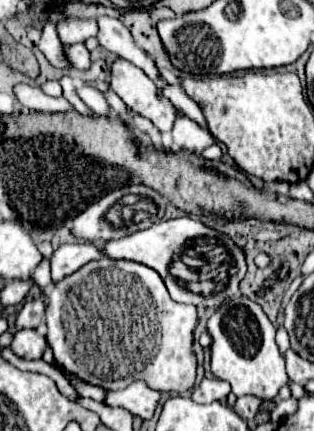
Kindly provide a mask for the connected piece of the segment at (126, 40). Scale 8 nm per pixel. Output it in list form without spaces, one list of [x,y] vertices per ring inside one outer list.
[[[101,16],[97,20],[97,24],[99,24],[99,36],[97,36],[99,44],[105,50],[117,54],[119,58],[131,60],[131,64],[143,68],[143,72],[147,72],[147,76],[151,76],[151,80],[159,88],[159,96],[163,96],[163,90],[165,90],[167,82],[163,80],[161,72],[157,70],[153,58],[147,52],[143,52],[143,48],[139,48],[135,44],[129,28],[121,20],[109,18],[109,16]]]

